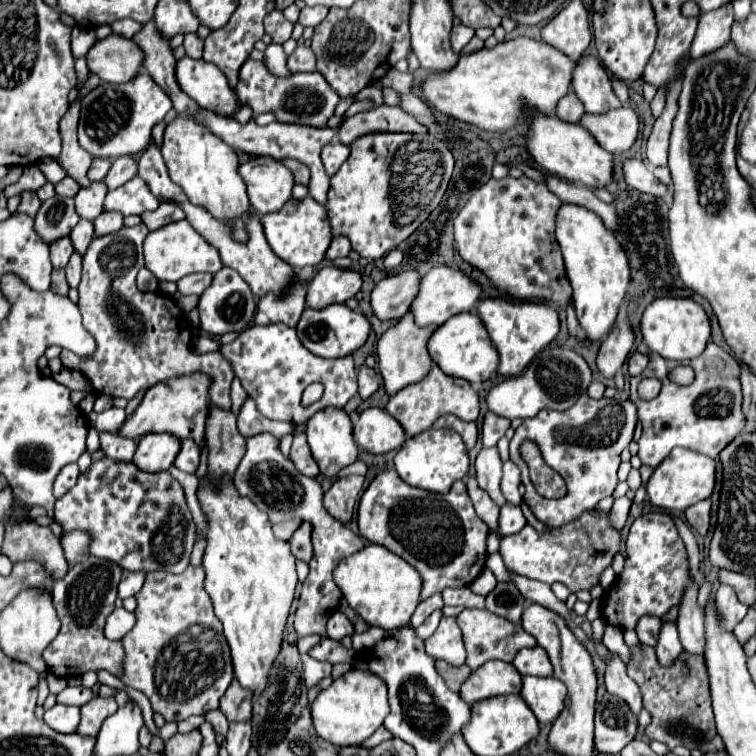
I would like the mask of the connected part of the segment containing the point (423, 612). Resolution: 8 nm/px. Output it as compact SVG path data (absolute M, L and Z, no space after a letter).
M434 594L432 598L426 598L426 600L422 600L420 604L418 604L418 608L414 610L414 614L412 614L412 620L410 620L410 624L416 628L416 626L420 626L434 610L438 610L438 608L442 608L444 606L444 602L442 602L442 594Z

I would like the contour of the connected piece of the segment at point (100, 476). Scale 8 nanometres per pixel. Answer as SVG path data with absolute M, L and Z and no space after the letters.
M102 458L98 462L92 462L90 470L86 474L80 474L76 486L56 500L54 518L58 524L62 524L64 532L88 530L92 534L90 554L98 558L108 558L120 564L124 570L164 570L178 574L184 572L190 564L190 552L196 538L196 524L186 506L184 490L180 482L170 476L170 472L144 474L142 470L136 470L132 462L128 462L128 466L114 466L114 462Z

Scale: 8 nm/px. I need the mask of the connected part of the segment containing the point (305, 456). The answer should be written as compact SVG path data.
M298 432L294 434L294 442L292 442L292 462L294 466L304 474L304 476L310 476L310 478L316 478L320 474L318 470L318 464L314 462L312 454L310 454L310 446L306 442L306 434L304 432Z

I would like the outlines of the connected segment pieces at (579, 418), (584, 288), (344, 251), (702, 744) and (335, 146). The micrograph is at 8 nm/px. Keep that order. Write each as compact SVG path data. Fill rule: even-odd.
M584 394L584 398L578 398L578 402L564 412L544 410L544 414L524 420L510 440L510 458L522 470L522 484L526 486L524 500L530 504L534 516L546 526L564 526L576 520L584 510L594 508L602 498L610 496L618 484L616 472L620 466L620 452L632 442L636 422L638 414L634 402L616 398L594 400L588 394ZM526 440L536 442L544 462L566 480L568 494L564 498L548 500L534 490L528 478L528 466L520 456L520 446Z
M562 204L556 214L556 240L560 244L566 274L574 290L574 308L580 326L590 340L598 340L608 334L616 322L620 304L630 284L630 266L624 248L614 232L610 232L598 214L578 204Z
M334 238L330 248L328 248L328 252L326 252L326 258L328 260L336 260L340 256L348 256L348 252L350 252L348 238Z
M630 646L628 676L636 680L640 688L646 688L642 698L644 708L650 712L652 720L644 732L650 740L664 742L670 750L674 746L686 746L688 750L700 748L702 754L724 750L724 742L714 726L714 714L708 692L708 674L700 656L684 650L672 666L660 666L652 646Z
M338 140L330 142L328 146L322 148L322 162L326 168L328 176L334 176L338 172L338 168L342 166L342 162L350 156L350 148Z

